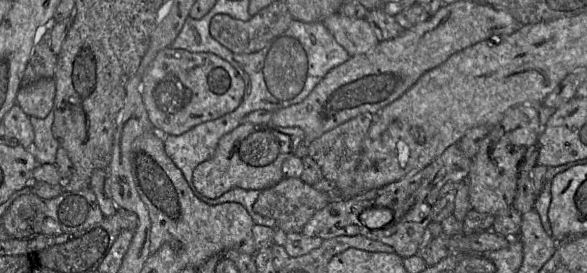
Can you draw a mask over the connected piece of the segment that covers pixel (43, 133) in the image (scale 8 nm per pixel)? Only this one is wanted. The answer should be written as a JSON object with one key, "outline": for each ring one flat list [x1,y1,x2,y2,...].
{"outline":[[54,107,45,118,30,116,30,121,35,133,32,151,38,164,55,164,56,162,57,150,60,144,52,132,54,118]]}

